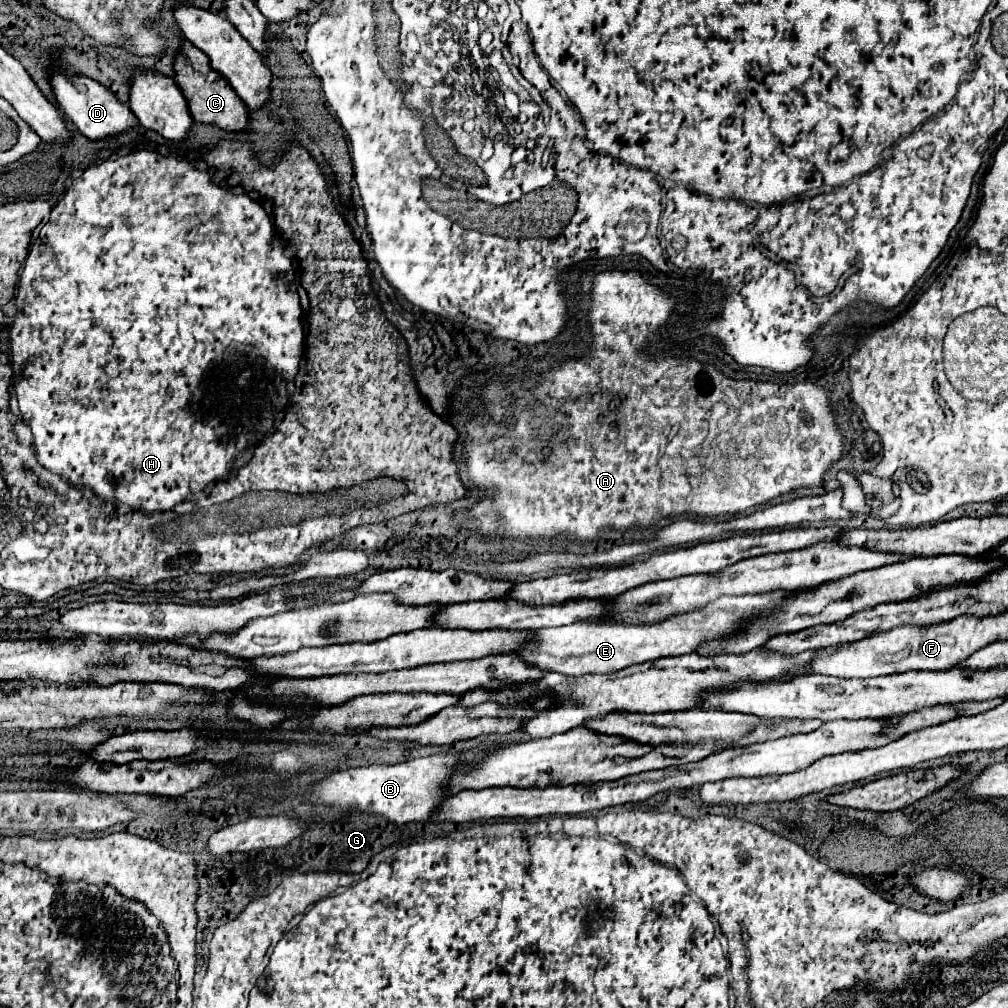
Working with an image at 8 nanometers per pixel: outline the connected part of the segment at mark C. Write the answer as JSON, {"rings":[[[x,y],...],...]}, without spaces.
{"rings":[[[188,40],[184,42],[184,48],[176,56],[174,70],[176,70],[176,82],[182,88],[196,122],[214,124],[226,132],[244,132],[248,128],[248,120],[250,120],[248,106],[240,100],[234,88],[210,66],[208,56],[202,54],[198,48],[194,48],[192,42]]]}

